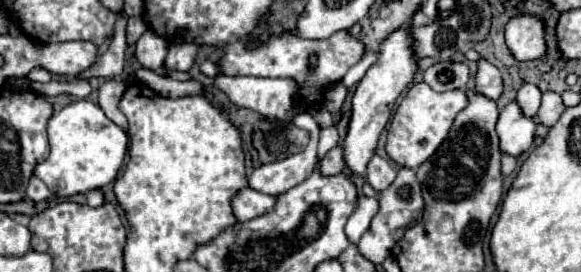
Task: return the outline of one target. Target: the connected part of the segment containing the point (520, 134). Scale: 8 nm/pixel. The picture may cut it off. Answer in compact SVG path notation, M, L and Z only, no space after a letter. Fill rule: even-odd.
M510 102L498 118L496 132L500 138L500 150L518 158L532 146L536 124L532 118L526 118L516 102Z

